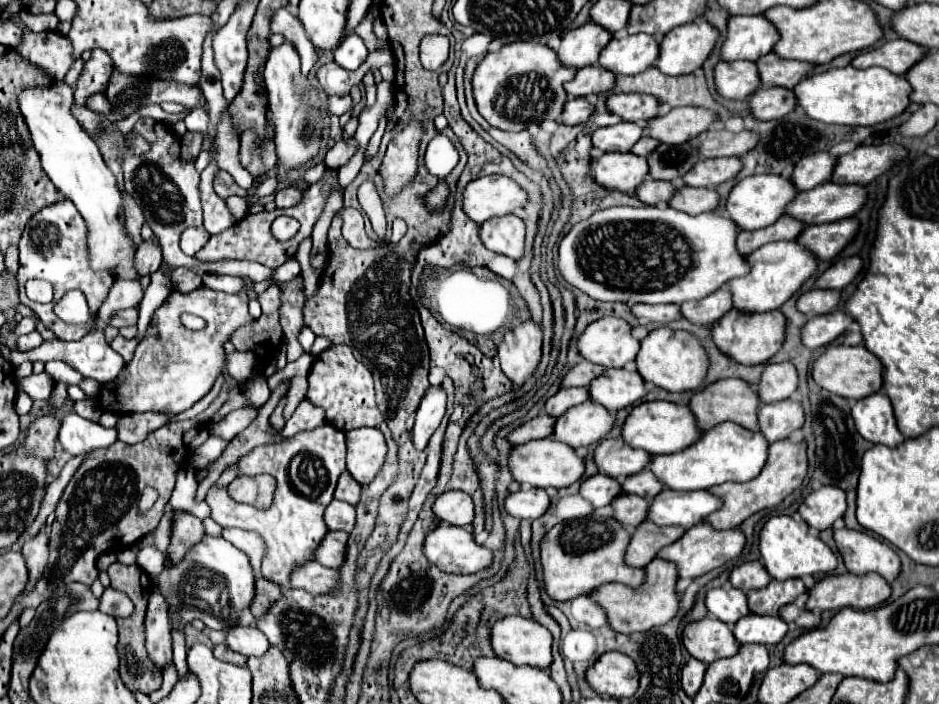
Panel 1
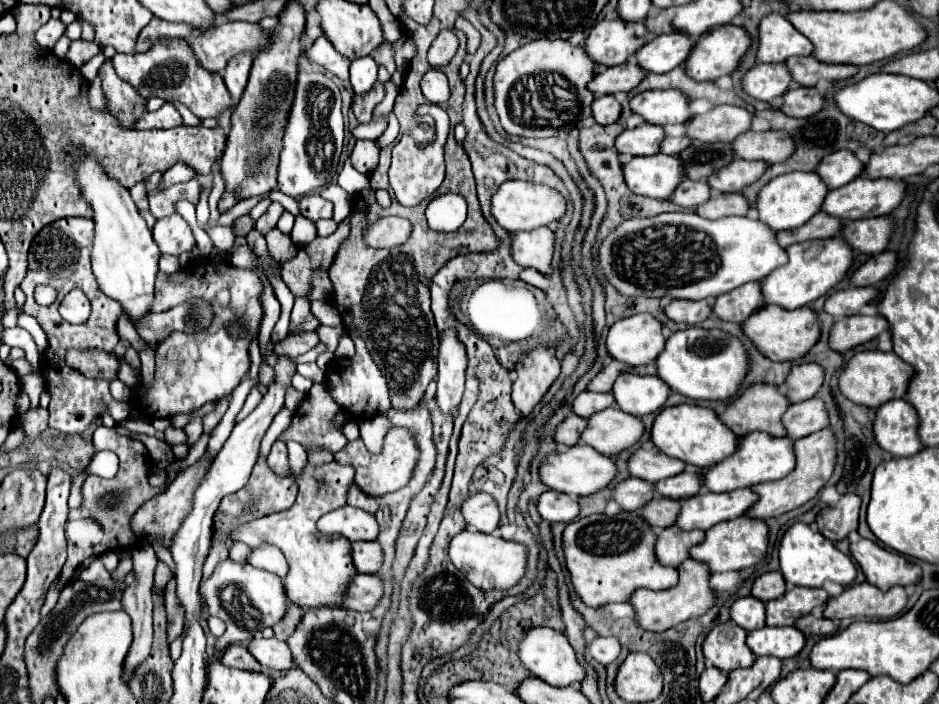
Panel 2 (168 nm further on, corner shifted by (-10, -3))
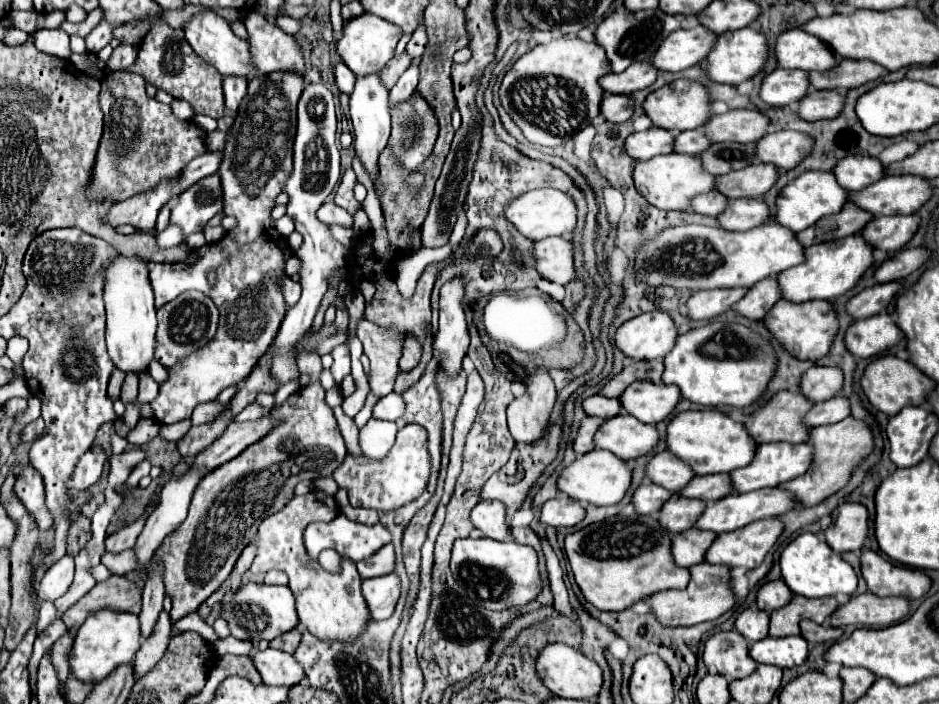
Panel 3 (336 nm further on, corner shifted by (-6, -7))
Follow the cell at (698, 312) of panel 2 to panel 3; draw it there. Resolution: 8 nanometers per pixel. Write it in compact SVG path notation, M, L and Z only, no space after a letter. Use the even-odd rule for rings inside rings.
M716 289L716 291L700 291L694 293L686 301L686 317L692 321L706 321L728 311L740 297L744 297L746 289Z

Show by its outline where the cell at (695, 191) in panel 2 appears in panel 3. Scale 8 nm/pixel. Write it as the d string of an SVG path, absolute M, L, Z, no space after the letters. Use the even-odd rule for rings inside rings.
M708 191L708 193L692 197L690 207L694 213L716 217L718 213L722 213L726 209L726 205L728 205L728 197L724 197L722 193L716 193L716 191Z

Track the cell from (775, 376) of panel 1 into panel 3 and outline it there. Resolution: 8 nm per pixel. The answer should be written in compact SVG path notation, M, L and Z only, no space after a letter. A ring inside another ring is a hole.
M810 367L800 379L800 393L818 403L834 397L842 387L842 371L836 367Z

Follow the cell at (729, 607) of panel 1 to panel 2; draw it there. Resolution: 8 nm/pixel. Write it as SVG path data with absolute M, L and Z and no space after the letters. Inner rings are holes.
M742 597L734 601L730 609L730 617L746 631L754 631L766 625L766 609L764 603L754 597Z

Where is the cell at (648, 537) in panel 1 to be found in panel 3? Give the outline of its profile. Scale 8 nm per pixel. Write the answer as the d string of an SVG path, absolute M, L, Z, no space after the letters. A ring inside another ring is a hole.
M688 529L672 535L672 557L680 567L692 567L704 561L704 553L714 541L714 533Z

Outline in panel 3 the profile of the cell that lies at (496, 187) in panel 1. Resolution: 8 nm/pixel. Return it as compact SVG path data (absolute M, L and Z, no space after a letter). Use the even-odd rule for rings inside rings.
M534 189L504 207L504 217L528 239L544 239L550 235L568 235L576 225L576 205L574 201L558 189Z

